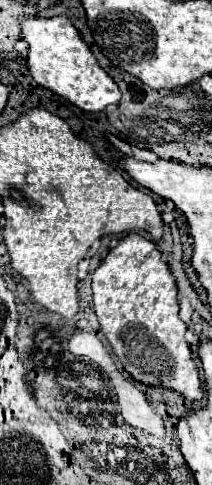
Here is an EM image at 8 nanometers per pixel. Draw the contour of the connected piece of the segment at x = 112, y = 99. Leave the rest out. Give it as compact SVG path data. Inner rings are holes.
M66 16L24 20L20 28L22 38L28 42L28 70L36 84L56 92L84 112L102 112L108 106L118 104L120 90L116 82L100 68L90 48Z

